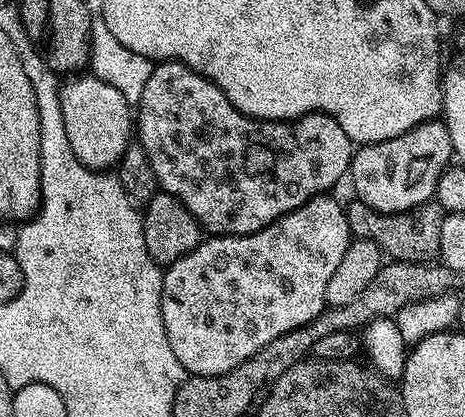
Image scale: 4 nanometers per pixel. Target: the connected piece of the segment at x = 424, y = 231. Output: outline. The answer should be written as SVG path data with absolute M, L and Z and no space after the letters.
M351 198L351 201L346 201L345 207L352 237L356 240L377 242L379 249L392 261L404 260L430 264L438 257L441 246L441 226L445 215L439 204L428 202L410 208L407 212L378 212L365 206L365 202Z

